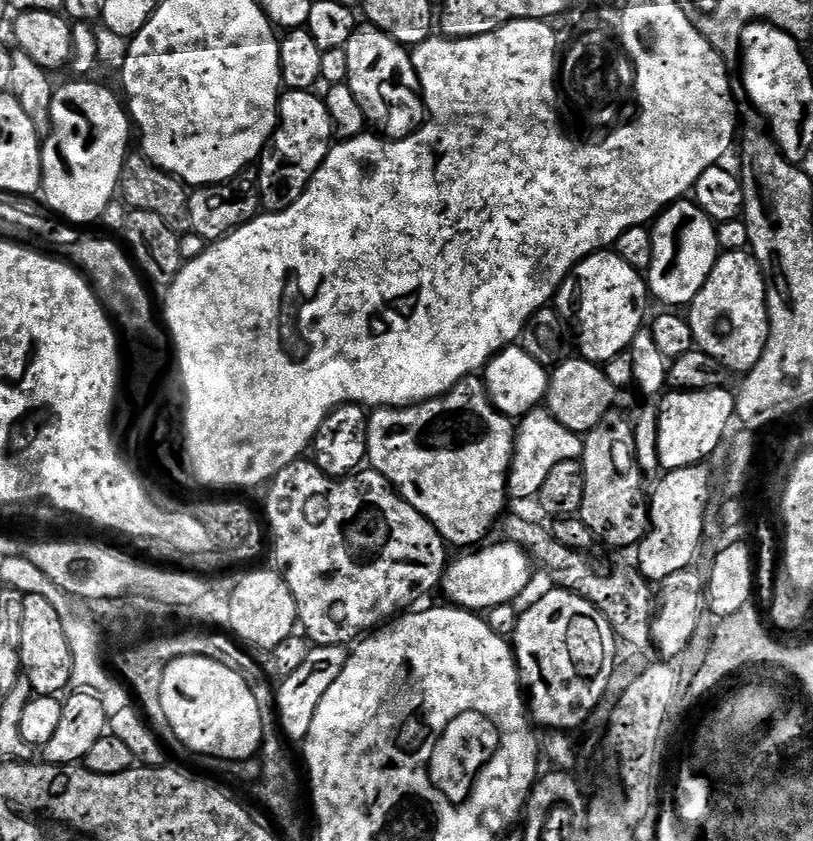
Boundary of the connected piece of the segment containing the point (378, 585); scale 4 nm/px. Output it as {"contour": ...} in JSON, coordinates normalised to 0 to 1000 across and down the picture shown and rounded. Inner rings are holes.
{"contour":[[[374,551],[359,552],[348,564],[333,572],[332,579],[328,581],[328,584],[331,583],[330,596],[325,599],[326,610],[323,609],[323,612],[327,615],[328,627],[332,629],[332,656],[335,652],[336,659],[339,660],[341,672],[338,671],[338,674],[349,686],[352,697],[357,697],[357,706],[362,706],[367,742],[373,755],[389,768],[416,768],[417,766],[428,768],[442,762],[449,754],[466,748],[469,743],[481,738],[488,730],[506,724],[510,719],[507,717],[519,712],[525,704],[531,704],[535,699],[538,703],[542,698],[546,678],[554,666],[554,660],[551,661],[554,652],[541,639],[534,624],[519,611],[514,611],[514,606],[509,606],[509,602],[504,602],[504,597],[494,593],[492,586],[465,559],[444,560],[437,568],[415,568],[412,565],[400,561],[392,551]]]}

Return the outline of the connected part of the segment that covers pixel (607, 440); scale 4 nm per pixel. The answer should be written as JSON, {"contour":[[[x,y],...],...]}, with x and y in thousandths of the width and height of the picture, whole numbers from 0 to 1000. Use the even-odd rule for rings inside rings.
{"contour":[[[758,499],[754,504],[739,503],[728,509],[721,518],[721,536],[716,543],[718,554],[718,586],[716,587],[716,602],[711,615],[729,637],[739,647],[749,647],[753,652],[781,653],[797,631],[797,606],[800,603],[800,590],[792,586],[792,571],[795,562],[787,556],[782,543],[782,516],[776,503],[768,499]]]}

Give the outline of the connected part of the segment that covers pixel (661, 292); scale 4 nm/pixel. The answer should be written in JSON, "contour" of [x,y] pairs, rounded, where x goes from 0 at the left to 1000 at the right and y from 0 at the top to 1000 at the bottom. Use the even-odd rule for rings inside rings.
{"contour":[[[850,237],[833,238],[823,243],[801,268],[804,288],[804,308],[800,310],[800,321],[795,326],[797,345],[817,361],[845,364],[868,340],[873,321],[886,306],[887,297],[881,282],[881,266]]]}

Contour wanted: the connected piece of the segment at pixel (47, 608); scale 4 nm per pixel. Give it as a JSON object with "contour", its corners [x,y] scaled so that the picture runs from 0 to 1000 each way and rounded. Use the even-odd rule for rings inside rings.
{"contour":[[[54,706],[31,707],[26,730],[25,793],[44,828],[69,828],[87,811],[89,780],[86,763],[77,748],[79,732]]]}

